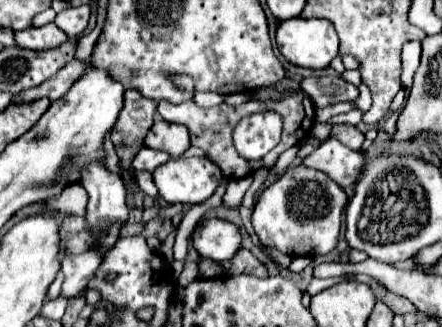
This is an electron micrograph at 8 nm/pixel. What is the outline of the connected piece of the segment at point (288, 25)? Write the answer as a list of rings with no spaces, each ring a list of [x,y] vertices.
[[[289,19],[277,27],[281,55],[307,69],[325,69],[339,53],[339,39],[333,25],[325,19]]]

